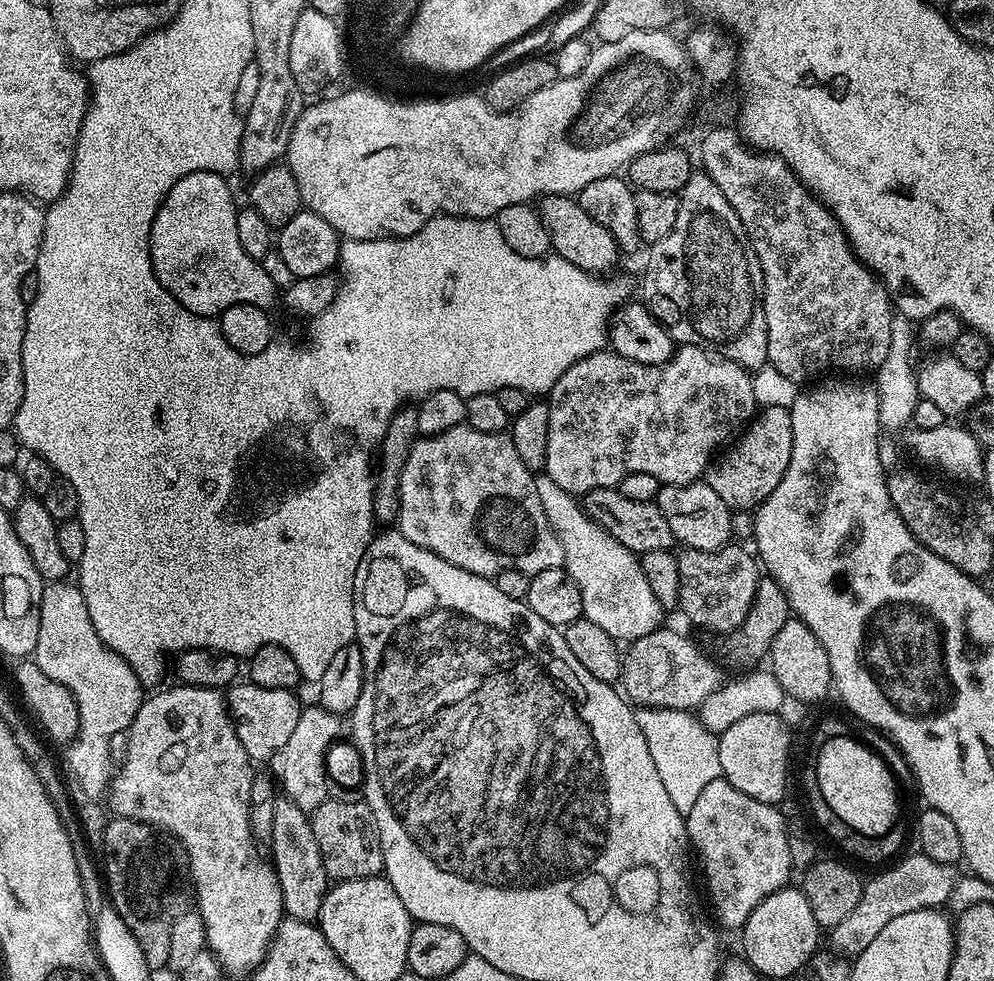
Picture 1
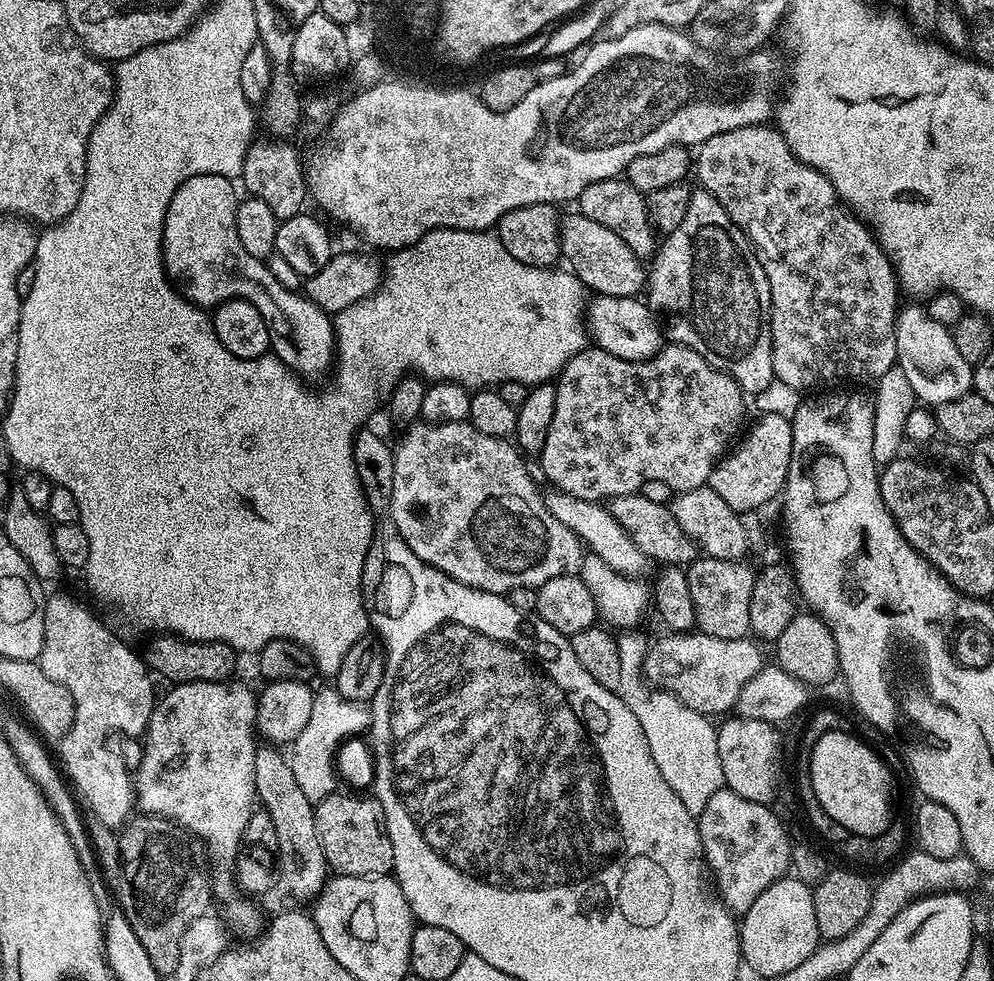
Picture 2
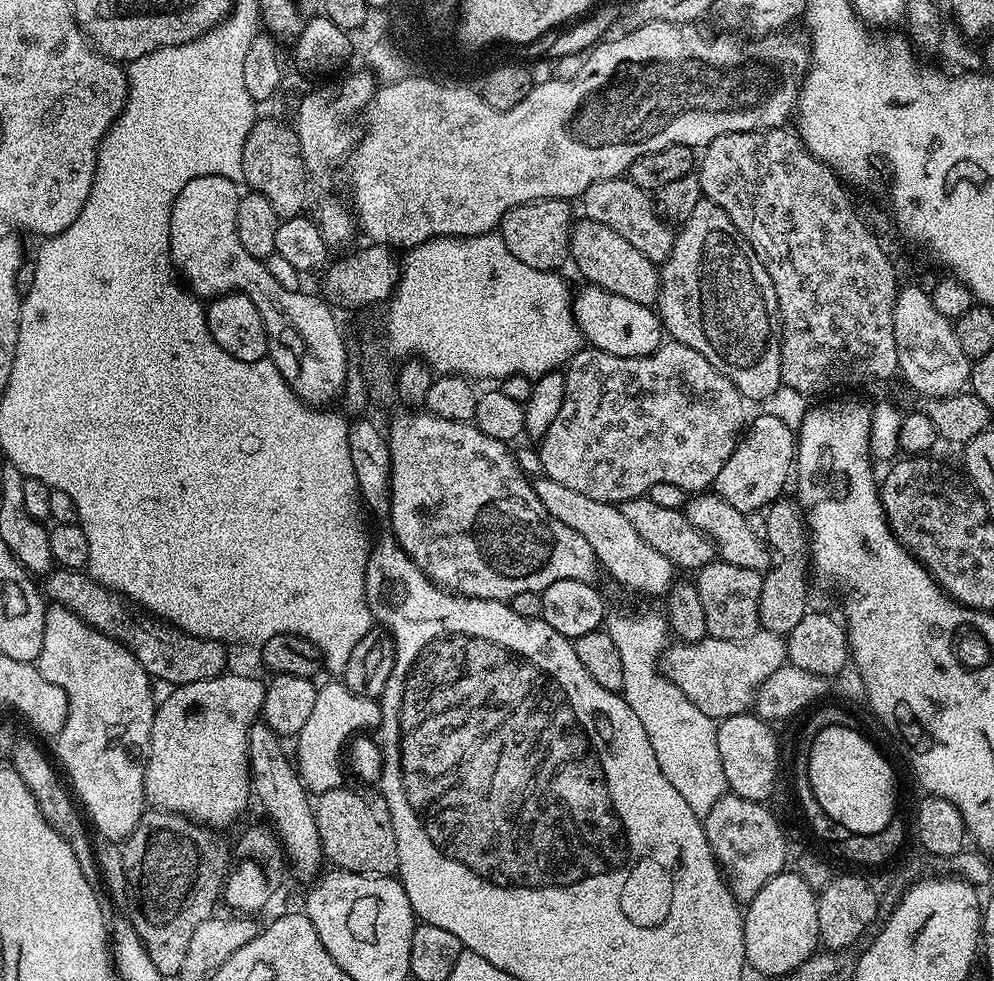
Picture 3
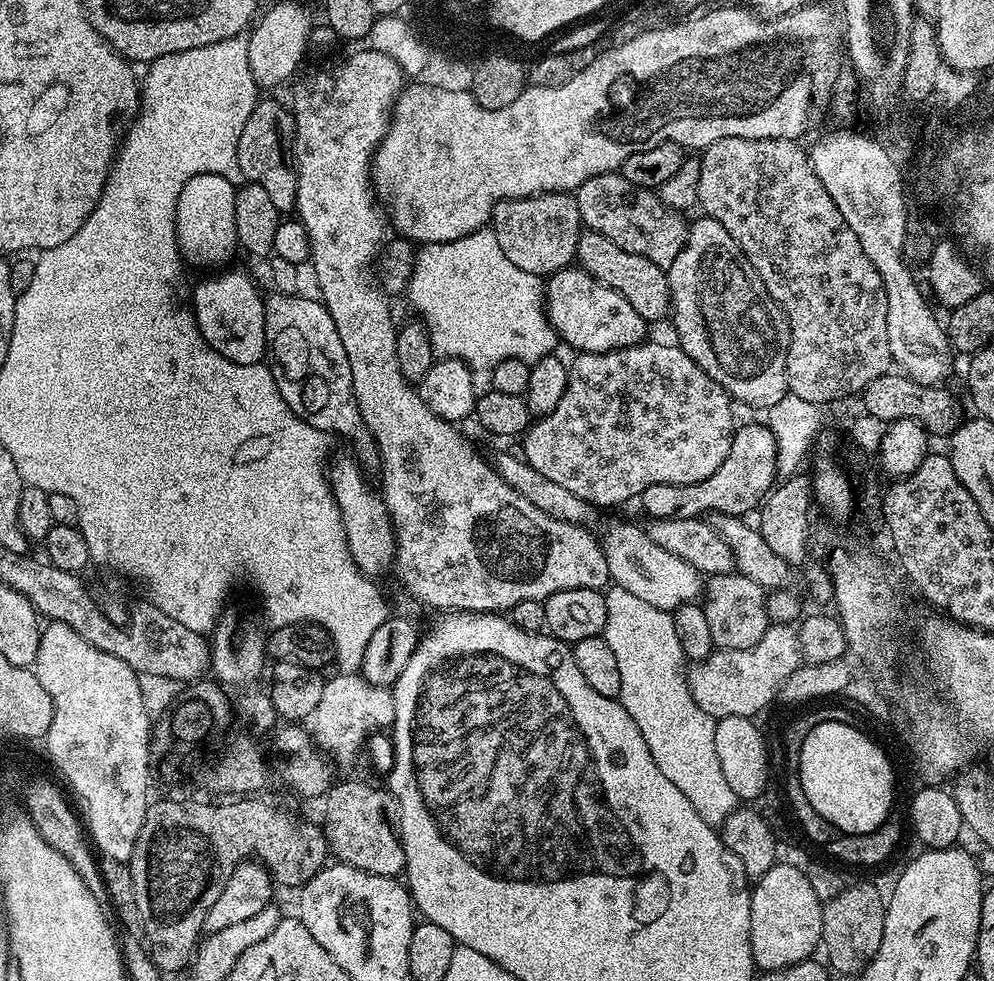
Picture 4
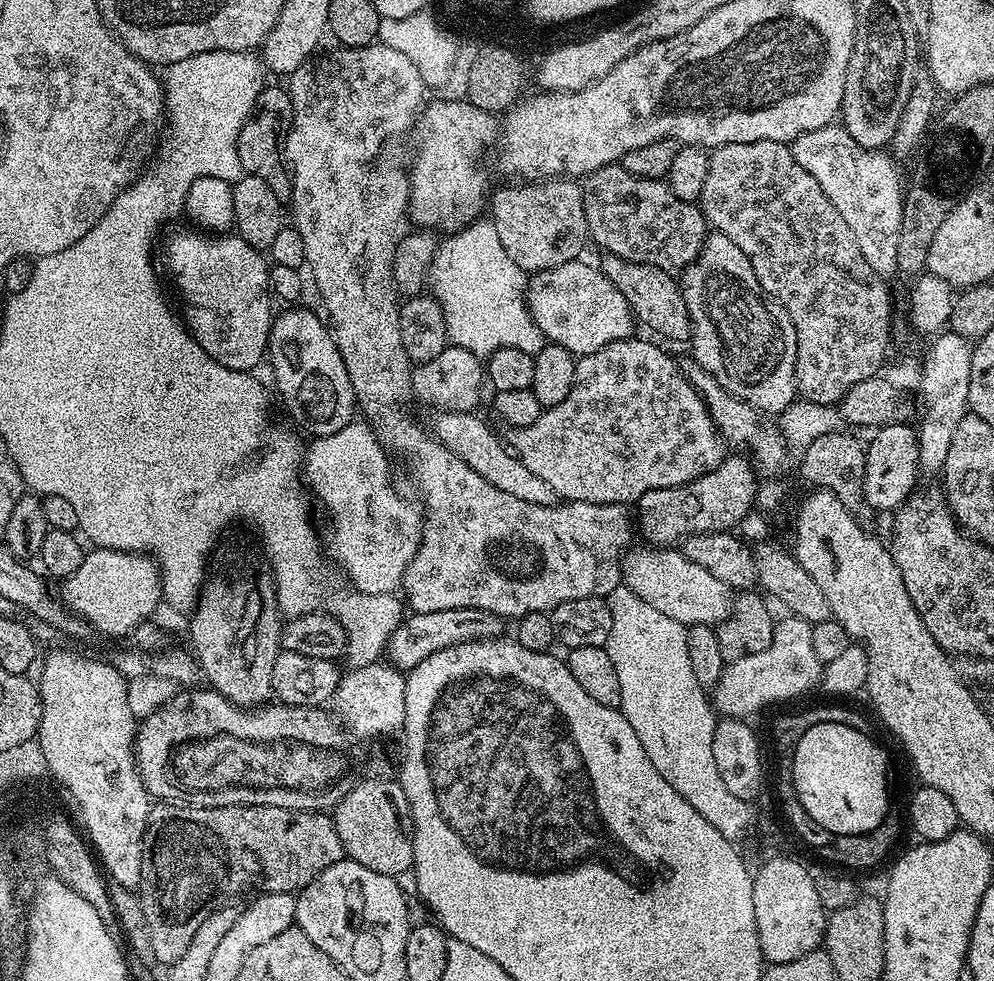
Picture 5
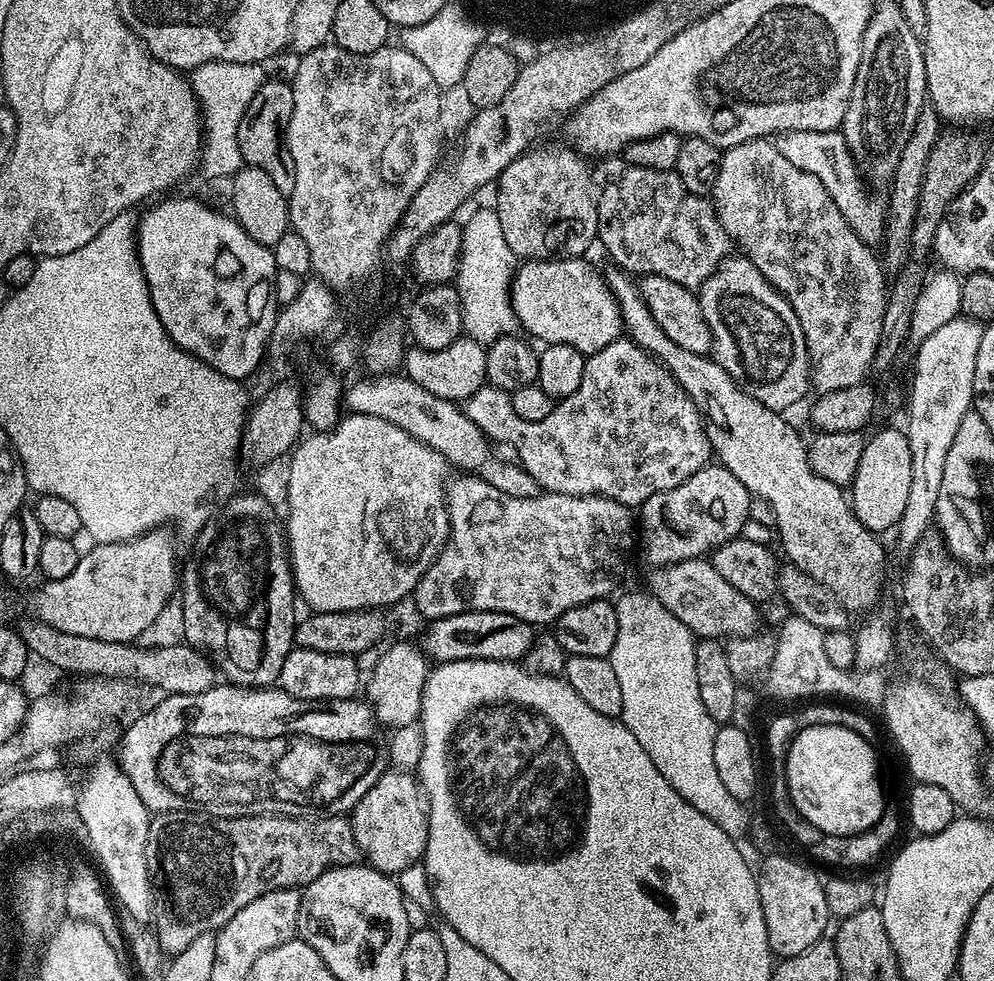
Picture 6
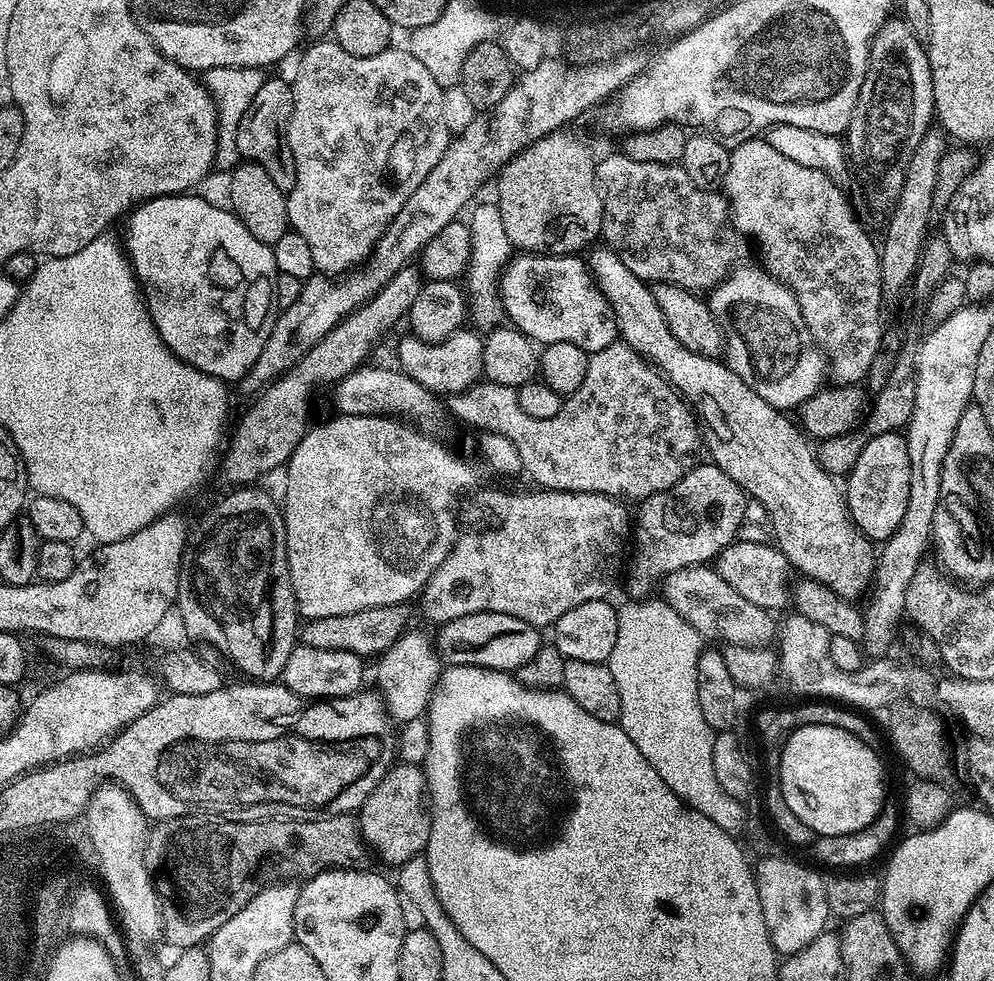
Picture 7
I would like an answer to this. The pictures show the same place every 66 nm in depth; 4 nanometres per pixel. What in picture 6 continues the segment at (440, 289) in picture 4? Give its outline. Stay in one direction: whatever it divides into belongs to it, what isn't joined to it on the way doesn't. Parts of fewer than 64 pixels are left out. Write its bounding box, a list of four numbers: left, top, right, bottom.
[454,207,518,346]

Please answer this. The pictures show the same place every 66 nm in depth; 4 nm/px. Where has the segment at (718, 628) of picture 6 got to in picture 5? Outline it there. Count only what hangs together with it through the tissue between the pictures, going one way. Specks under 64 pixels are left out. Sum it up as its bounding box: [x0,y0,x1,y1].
[620,546,733,626]

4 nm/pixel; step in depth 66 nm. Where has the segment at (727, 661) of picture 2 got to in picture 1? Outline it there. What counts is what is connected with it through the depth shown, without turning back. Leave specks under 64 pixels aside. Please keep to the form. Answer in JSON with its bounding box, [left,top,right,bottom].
[622,626,722,708]

